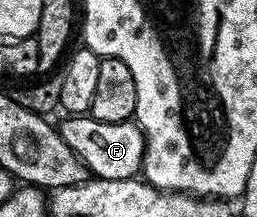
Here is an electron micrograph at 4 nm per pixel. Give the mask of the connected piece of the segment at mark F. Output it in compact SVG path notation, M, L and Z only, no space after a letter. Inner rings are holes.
M69 115L64 119L66 121L60 122L59 125L63 143L67 143L67 147L89 168L89 172L93 177L127 179L128 177L137 177L142 172L145 160L145 137L142 135L140 127L137 126L136 120L103 123L88 115Z

